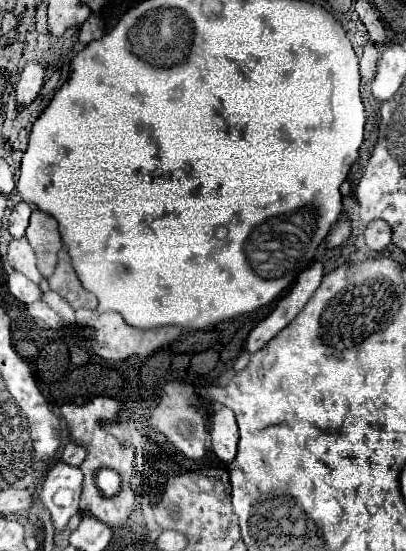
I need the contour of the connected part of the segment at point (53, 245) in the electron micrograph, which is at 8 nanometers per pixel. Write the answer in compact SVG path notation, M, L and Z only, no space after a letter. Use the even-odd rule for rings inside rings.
M34 210L30 216L30 226L26 230L26 238L36 252L38 270L44 278L48 278L54 272L56 254L62 248L56 220L42 210Z

